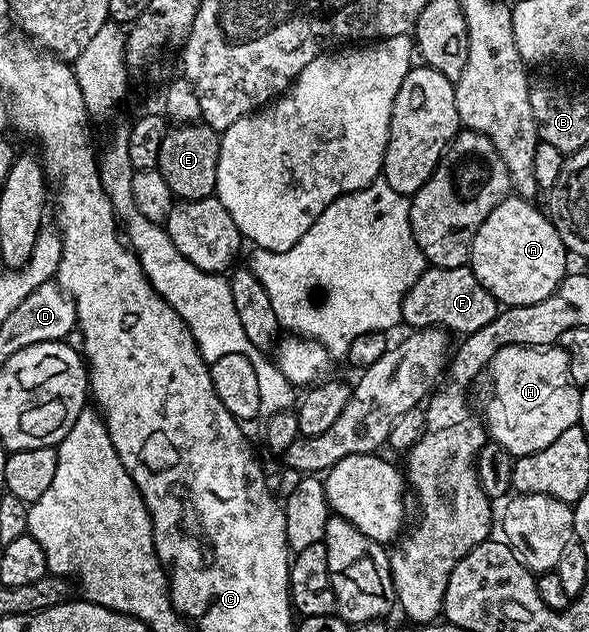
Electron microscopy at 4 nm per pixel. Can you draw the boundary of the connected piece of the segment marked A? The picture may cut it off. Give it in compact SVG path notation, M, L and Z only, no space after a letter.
M509 195L500 205L493 207L485 223L477 227L469 267L477 275L481 287L485 287L485 291L492 293L500 306L532 305L541 303L541 299L545 299L562 283L569 272L567 257L569 258L569 251L563 245L561 235L556 231L555 222L550 216L544 210L542 213L528 198Z

